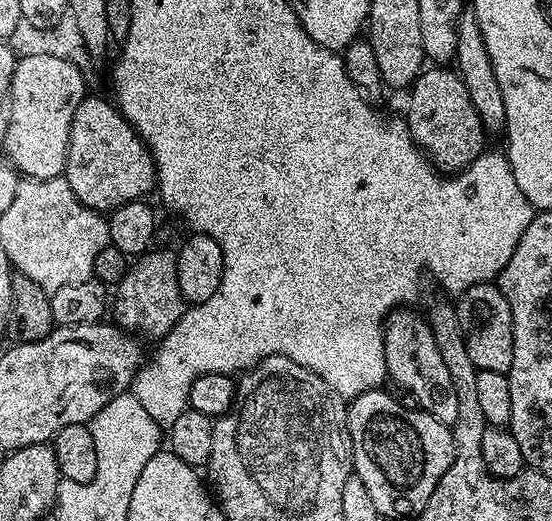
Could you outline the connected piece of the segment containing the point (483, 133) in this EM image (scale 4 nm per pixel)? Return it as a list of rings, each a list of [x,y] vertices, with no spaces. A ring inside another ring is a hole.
[[[426,67],[409,86],[410,102],[406,105],[404,120],[410,128],[412,139],[430,159],[435,170],[453,175],[459,169],[470,165],[487,148],[488,134],[472,107],[468,87],[462,78],[450,67]],[[434,68],[434,69],[430,69]]]

